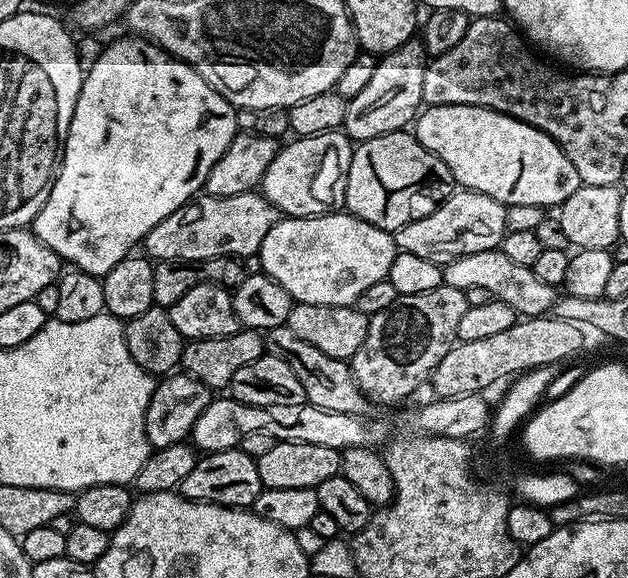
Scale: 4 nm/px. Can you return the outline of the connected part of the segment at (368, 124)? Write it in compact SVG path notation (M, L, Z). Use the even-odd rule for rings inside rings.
M416 38L409 40L395 52L387 53L377 63L371 84L367 84L363 90L365 97L380 97L377 98L376 104L368 104L365 108L358 109L357 112L356 109L349 111L348 115L344 117L343 131L353 141L363 142L387 132L399 132L407 129L413 123L422 104L422 80L425 64L426 49L423 43Z

